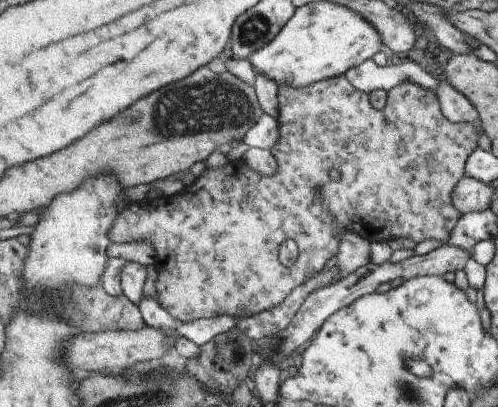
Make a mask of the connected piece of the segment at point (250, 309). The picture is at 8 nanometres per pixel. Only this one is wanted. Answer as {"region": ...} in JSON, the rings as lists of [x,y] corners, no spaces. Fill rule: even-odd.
{"region":[[[342,75],[341,77],[323,80],[301,89],[282,85],[278,92],[278,103],[280,105],[280,116],[278,118],[280,140],[270,149],[274,153],[279,166],[279,171],[275,175],[267,177],[258,171],[254,172],[241,160],[229,163],[226,170],[201,169],[197,173],[196,181],[185,190],[183,196],[176,195],[174,197],[133,203],[121,211],[117,222],[113,226],[111,239],[114,244],[146,240],[155,246],[157,253],[154,266],[159,272],[159,279],[156,285],[157,301],[179,321],[189,323],[198,319],[209,319],[218,315],[230,314],[242,318],[279,307],[282,301],[286,300],[296,287],[304,284],[308,277],[319,273],[328,264],[328,260],[334,254],[338,254],[340,227],[360,233],[370,242],[385,242],[393,238],[402,237],[410,238],[416,243],[428,240],[428,238],[435,238],[444,243],[448,233],[459,219],[460,214],[453,207],[450,193],[452,193],[454,185],[464,176],[465,162],[471,156],[470,152],[473,152],[474,146],[478,142],[478,132],[476,132],[476,128],[471,122],[451,123],[446,120],[440,112],[434,91],[426,90],[426,88],[408,81],[389,90],[386,108],[377,109],[371,102],[368,93],[359,91],[346,75]],[[286,240],[294,240],[299,250],[296,262],[291,267],[280,264],[280,246]]]}

